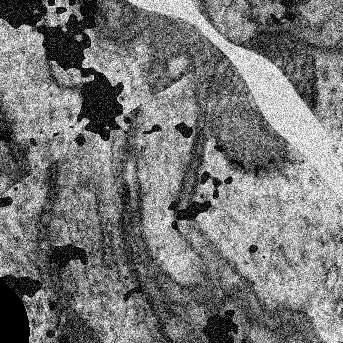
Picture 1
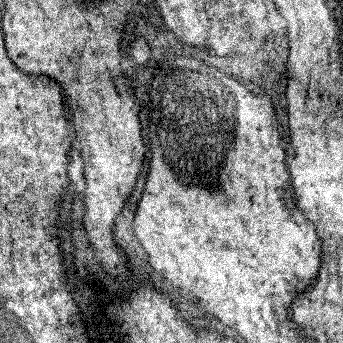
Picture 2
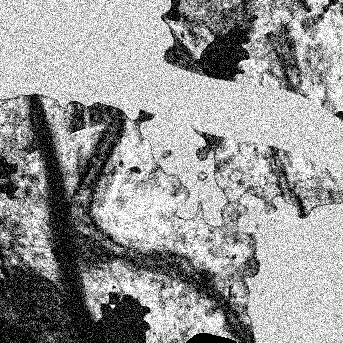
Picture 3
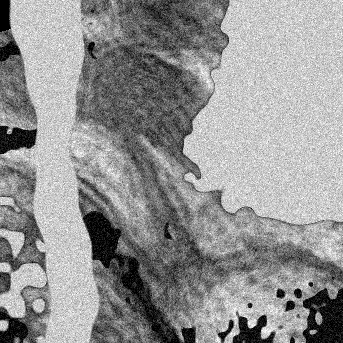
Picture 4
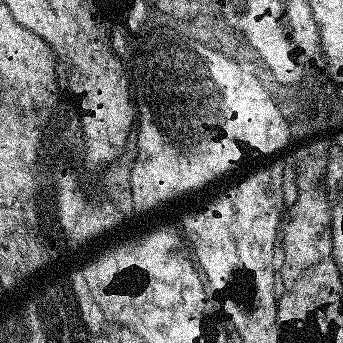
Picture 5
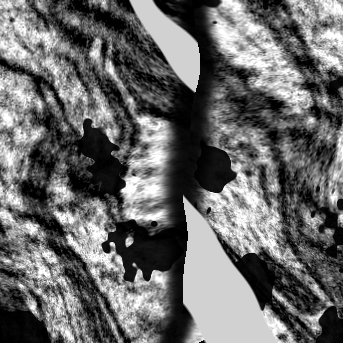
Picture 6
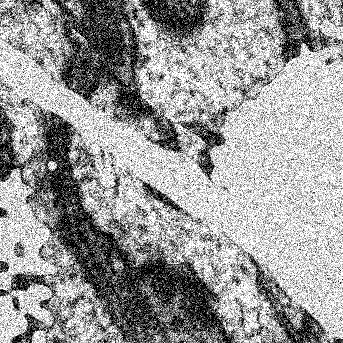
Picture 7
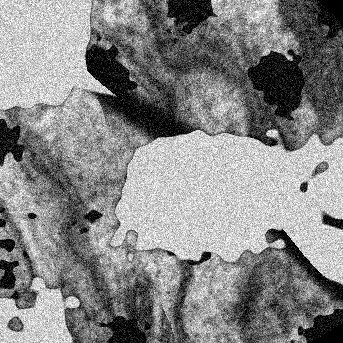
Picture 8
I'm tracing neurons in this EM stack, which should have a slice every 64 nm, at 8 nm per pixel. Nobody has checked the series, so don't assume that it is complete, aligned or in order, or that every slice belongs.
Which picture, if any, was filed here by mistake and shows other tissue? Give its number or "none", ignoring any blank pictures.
none

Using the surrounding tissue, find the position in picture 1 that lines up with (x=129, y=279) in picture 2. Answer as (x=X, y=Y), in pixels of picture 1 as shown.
(x=197, y=272)

